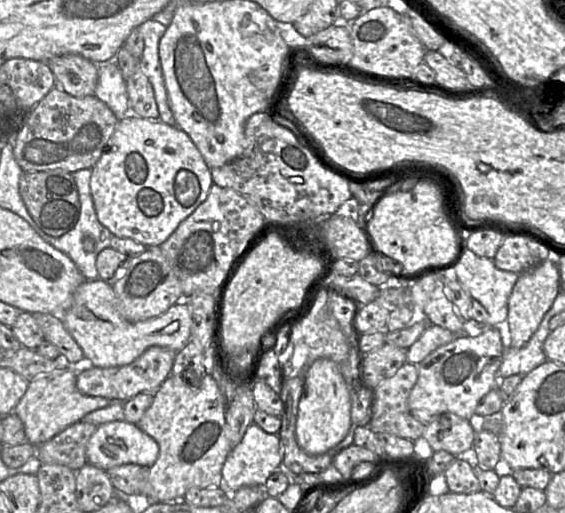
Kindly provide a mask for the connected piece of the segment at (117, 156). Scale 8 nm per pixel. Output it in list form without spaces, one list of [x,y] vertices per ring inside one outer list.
[[[139,116],[119,120],[106,149],[92,168],[90,191],[99,222],[113,236],[158,247],[203,203],[213,185],[212,173],[189,135],[178,126]]]

